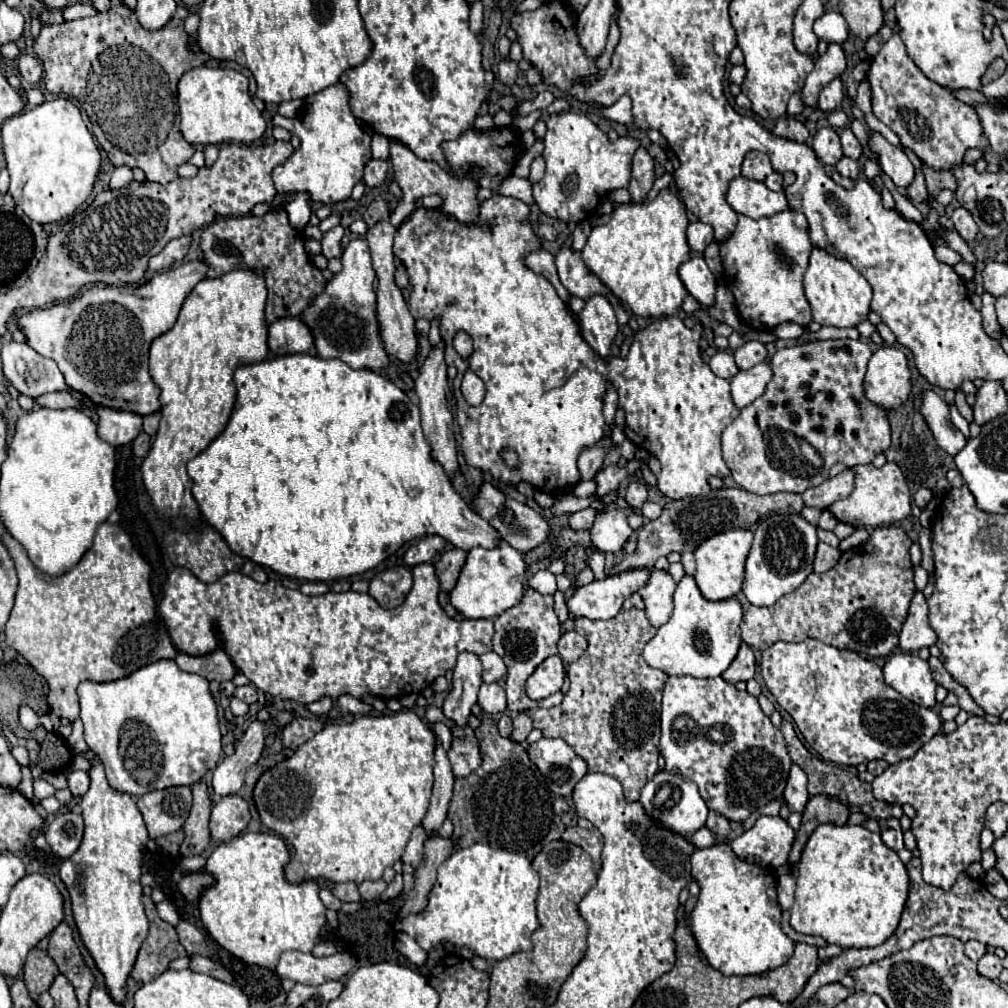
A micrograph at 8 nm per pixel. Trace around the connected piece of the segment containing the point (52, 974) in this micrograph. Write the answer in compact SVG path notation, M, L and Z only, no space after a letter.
M40 948L30 950L26 964L24 964L24 982L34 1000L50 988L50 984L54 982L58 974L60 970L46 950L40 950Z

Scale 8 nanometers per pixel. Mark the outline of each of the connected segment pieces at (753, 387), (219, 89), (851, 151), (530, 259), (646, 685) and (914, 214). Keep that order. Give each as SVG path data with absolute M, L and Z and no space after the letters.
M766 362L748 370L740 370L730 380L730 396L734 406L744 408L758 396L762 396L768 380L770 380L770 366L766 366Z
M194 68L178 82L178 106L184 140L192 146L204 144L252 144L266 132L266 120L248 92L248 78L232 68Z
M846 126L846 128L842 128L842 132L840 132L840 140L842 140L844 156L858 160L858 158L860 158L860 154L862 154L862 146L860 146L860 142L856 140L856 136L852 134L852 130L850 130L848 126Z
M534 250L534 252L528 252L526 258L524 258L524 264L536 272L536 274L542 274L558 292L558 296L568 304L568 292L566 288L560 284L558 280L558 274L556 274L556 266L554 266L554 256L548 252L548 250Z
M630 608L620 610L614 618L606 622L586 622L586 618L576 618L576 632L588 640L588 650L572 664L568 664L570 690L560 706L554 708L530 708L528 716L534 728L542 730L544 736L566 740L578 756L588 762L590 772L604 772L614 776L622 788L628 802L638 800L640 788L658 772L658 740L660 740L660 702L662 690L668 676L662 670L650 668L642 658L642 648L656 634L656 628L648 622L644 610Z
M881 170L881 178L883 180L884 186L890 191L894 200L895 200L895 208L900 215L902 215L905 219L914 221L916 223L921 223L923 220L923 216L920 211L903 195L901 195L892 180L884 174Z

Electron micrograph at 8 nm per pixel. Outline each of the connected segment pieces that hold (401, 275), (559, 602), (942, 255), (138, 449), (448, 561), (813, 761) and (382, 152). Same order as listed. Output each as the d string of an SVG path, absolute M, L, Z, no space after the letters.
M398 262L398 266L396 266L394 280L396 280L396 286L398 286L400 290L406 290L406 288L410 286L410 276L408 276L408 272L406 272L404 264L400 264L400 262Z
M558 590L558 592L556 592L556 594L553 595L553 597L554 597L554 610L558 618L560 618L560 624L564 624L564 620L566 620L566 618L569 617L568 608L564 600L565 599L564 592L560 592L560 590Z
M934 246L934 254L936 254L936 258L940 260L940 262L944 262L944 264L950 264L950 266L954 266L954 264L958 264L962 258L960 258L960 254L956 254L952 248L948 248L948 246Z
M140 432L138 438L132 442L132 452L138 456L138 458L144 458L150 450L150 436L146 432Z
M452 548L452 550L446 550L444 554L440 554L434 568L436 568L436 576L440 580L440 590L442 592L448 594L454 588L464 560L466 560L466 552L458 550L458 548Z
M782 720L780 730L782 730L782 734L784 734L786 748L788 748L788 754L790 754L792 762L796 762L798 766L802 766L804 772L806 772L806 776L808 776L808 792L810 792L810 796L814 796L814 794L828 794L828 796L832 796L832 798L838 798L838 800L844 802L844 804L850 804L850 810L852 810L852 812L856 812L856 810L860 808L860 810L866 812L870 818L872 818L872 812L874 812L874 816L876 816L878 820L880 820L880 818L886 820L886 818L890 818L890 816L902 818L902 814L904 814L904 812L902 812L902 806L900 806L900 804L888 804L888 802L876 800L874 794L872 794L872 786L870 786L868 782L862 782L862 780L858 778L858 774L856 774L854 768L842 768L842 766L828 764L828 762L824 762L824 760L812 756L812 754L804 748L804 744L798 740L798 736L794 734L794 728L792 728L790 722Z
M374 134L372 136L372 156L376 160L388 160L388 154L390 154L390 140L386 136Z

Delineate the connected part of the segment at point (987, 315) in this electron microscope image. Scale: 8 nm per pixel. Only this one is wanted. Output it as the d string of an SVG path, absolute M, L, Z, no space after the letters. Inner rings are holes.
M984 292L982 294L982 310L980 312L982 312L982 318L984 318L984 330L986 330L986 334L998 340L1002 336L1002 328L998 326L998 320L996 320L994 302L996 302L996 298L992 294Z

